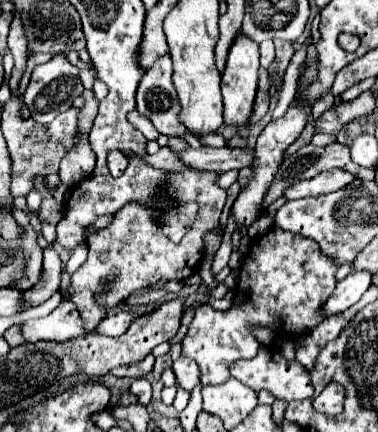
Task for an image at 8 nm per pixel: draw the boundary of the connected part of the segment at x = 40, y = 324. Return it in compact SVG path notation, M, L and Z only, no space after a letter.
M61 301L55 311L47 317L31 319L21 325L23 337L27 343L37 341L69 341L75 337L85 337L89 333L97 333L97 329L85 329L85 321L71 301Z

